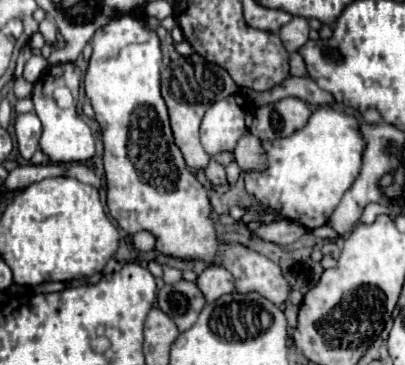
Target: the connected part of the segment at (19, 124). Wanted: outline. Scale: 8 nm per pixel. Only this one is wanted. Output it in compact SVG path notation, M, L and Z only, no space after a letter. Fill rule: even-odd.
M34 112L16 116L16 138L22 158L26 160L32 158L32 154L38 150L40 136L42 136L42 124Z

